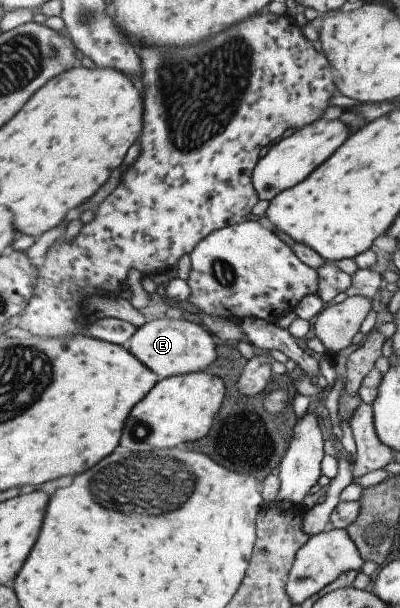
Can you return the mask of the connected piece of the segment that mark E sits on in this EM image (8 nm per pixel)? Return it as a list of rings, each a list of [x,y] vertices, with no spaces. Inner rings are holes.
[[[157,318],[140,325],[129,340],[129,353],[147,369],[151,369],[158,380],[176,375],[203,371],[215,360],[215,345],[208,333],[195,323],[184,319]]]

